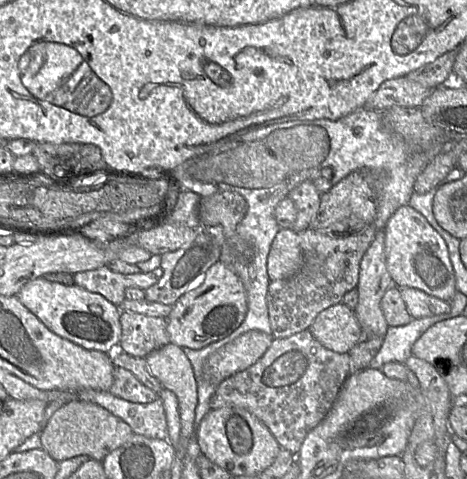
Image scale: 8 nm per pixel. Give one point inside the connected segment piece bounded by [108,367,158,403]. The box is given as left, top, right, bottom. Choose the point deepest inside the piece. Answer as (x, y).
(125, 385)

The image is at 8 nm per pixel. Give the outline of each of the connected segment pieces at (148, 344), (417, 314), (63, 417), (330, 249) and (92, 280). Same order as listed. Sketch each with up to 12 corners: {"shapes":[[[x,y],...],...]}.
{"shapes":[[[120,311],[117,350],[146,358],[170,343],[166,318]],[[398,287],[413,319],[445,314],[450,302]],[[73,399],[39,432],[60,462],[102,461],[135,433],[105,408]],[[372,223],[298,233],[301,269],[270,281],[274,338],[309,329],[356,289]],[[107,266],[73,274],[74,284],[119,307],[125,290],[146,290],[163,275],[124,275]]]}

